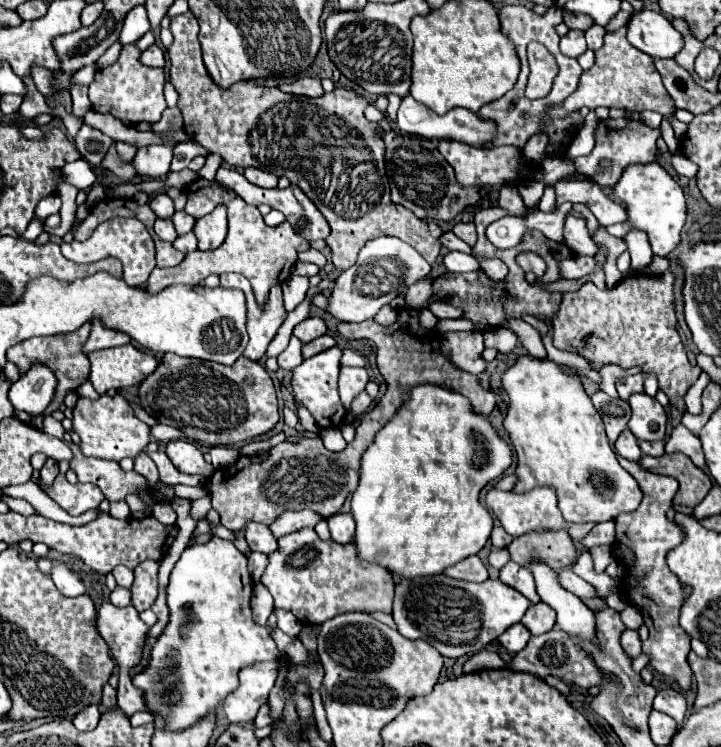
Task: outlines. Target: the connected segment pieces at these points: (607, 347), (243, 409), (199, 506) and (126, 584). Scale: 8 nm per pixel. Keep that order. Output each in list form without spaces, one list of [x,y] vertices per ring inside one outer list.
[[[630,273],[608,291],[600,291],[588,281],[578,291],[564,295],[558,313],[574,313],[574,347],[580,347],[582,357],[596,367],[616,363],[624,369],[640,367],[642,373],[654,373],[670,401],[684,401],[686,391],[700,375],[700,367],[688,361],[676,331],[674,273]]]
[[[166,353],[156,371],[140,383],[138,399],[148,415],[152,415],[158,423],[180,429],[192,443],[204,441],[210,445],[234,445],[264,435],[278,423],[278,401],[274,383],[266,369],[258,361],[248,361],[248,357],[238,357],[232,367],[226,367],[212,361]]]
[[[202,497],[198,501],[192,501],[192,505],[190,505],[190,515],[192,515],[194,521],[204,519],[208,511],[210,511],[210,499],[208,497]]]
[[[118,565],[118,567],[112,571],[112,575],[114,575],[114,579],[116,579],[116,583],[118,583],[120,587],[124,587],[124,589],[130,589],[130,585],[132,585],[132,579],[134,579],[134,575],[132,575],[132,569],[128,569],[128,567],[124,567],[124,565]]]

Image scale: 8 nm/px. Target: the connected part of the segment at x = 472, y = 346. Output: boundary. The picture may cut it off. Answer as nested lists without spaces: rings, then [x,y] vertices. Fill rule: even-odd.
[[[458,331],[458,333],[444,333],[442,337],[444,339],[440,343],[440,353],[446,355],[452,363],[456,363],[456,367],[472,375],[478,375],[486,369],[486,363],[480,357],[484,349],[480,333]]]

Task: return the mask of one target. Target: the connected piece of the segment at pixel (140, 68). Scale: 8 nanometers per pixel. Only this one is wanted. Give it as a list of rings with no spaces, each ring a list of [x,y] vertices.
[[[128,45],[128,47],[122,49],[122,53],[120,53],[120,57],[118,57],[118,61],[116,61],[114,65],[104,67],[104,69],[100,69],[100,71],[96,73],[94,81],[90,83],[88,97],[90,97],[90,101],[92,101],[92,109],[94,109],[94,111],[98,111],[98,113],[110,113],[110,115],[118,117],[124,125],[134,127],[136,123],[142,123],[142,121],[146,121],[146,123],[160,121],[162,111],[166,109],[166,101],[164,93],[162,93],[165,82],[166,74],[164,69],[144,67],[144,65],[140,63],[140,51],[138,51],[134,45]]]

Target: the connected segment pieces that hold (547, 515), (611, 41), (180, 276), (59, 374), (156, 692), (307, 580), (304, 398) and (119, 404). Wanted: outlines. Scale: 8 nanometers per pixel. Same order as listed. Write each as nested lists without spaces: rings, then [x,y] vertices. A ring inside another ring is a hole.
[[[536,487],[530,493],[510,493],[510,491],[488,491],[484,505],[498,517],[502,527],[512,535],[520,537],[528,531],[538,529],[562,529],[564,519],[556,507],[556,493],[552,487]]]
[[[626,27],[618,29],[616,33],[606,33],[604,37],[604,45],[596,51],[596,61],[594,67],[584,71],[580,75],[578,87],[572,95],[568,95],[568,99],[564,99],[562,103],[556,103],[552,107],[548,107],[548,115],[550,117],[564,117],[564,115],[572,115],[576,111],[580,111],[582,107],[594,109],[594,107],[616,107],[616,109],[624,109],[624,111],[656,111],[660,115],[668,115],[672,113],[672,101],[662,85],[662,77],[654,67],[654,59],[646,53],[632,47],[626,41]]]
[[[196,179],[194,183],[190,183],[186,187],[186,195],[188,195],[188,203],[186,203],[186,213],[192,215],[194,219],[200,219],[206,215],[206,207],[216,207],[218,203],[226,203],[228,205],[228,235],[226,235],[226,241],[218,247],[218,249],[210,249],[210,251],[194,251],[194,253],[188,253],[186,259],[182,263],[178,263],[176,267],[172,269],[154,269],[150,273],[150,279],[148,279],[148,285],[146,285],[146,291],[150,295],[154,293],[160,293],[162,289],[166,289],[168,285],[174,285],[174,283],[184,283],[184,285],[200,285],[208,275],[220,275],[220,273],[242,273],[250,283],[252,283],[252,289],[258,297],[258,303],[260,307],[264,307],[266,299],[268,299],[268,291],[282,283],[294,263],[296,263],[296,255],[306,251],[310,247],[310,243],[306,239],[302,239],[292,227],[288,221],[276,225],[276,227],[270,227],[264,223],[264,217],[260,215],[260,211],[252,205],[248,205],[240,195],[236,195],[232,189],[228,187],[222,187],[214,181],[206,181],[206,179]]]
[[[84,323],[84,327],[80,327],[78,331],[72,331],[68,335],[50,335],[50,337],[32,337],[28,341],[18,343],[16,347],[8,349],[8,361],[14,363],[20,369],[20,375],[24,375],[24,371],[28,371],[28,367],[32,367],[32,363],[44,363],[46,367],[52,369],[52,373],[58,379],[58,387],[56,387],[56,399],[52,399],[52,403],[46,407],[46,411],[42,413],[42,417],[52,415],[64,401],[64,395],[68,395],[70,391],[76,391],[82,383],[88,381],[90,375],[90,363],[88,357],[84,355],[84,343],[88,341],[92,325]]]
[[[212,537],[212,539],[210,539],[210,541],[208,541],[208,543],[206,543],[206,545],[194,545],[194,547],[188,547],[188,549],[184,549],[184,553],[182,553],[182,555],[180,555],[180,559],[178,559],[178,563],[176,563],[176,565],[174,565],[174,569],[172,569],[172,573],[170,573],[170,585],[168,585],[168,609],[170,609],[170,619],[168,619],[168,625],[166,625],[166,629],[164,629],[164,633],[162,633],[162,635],[160,635],[160,637],[158,637],[158,639],[156,639],[156,643],[154,643],[154,645],[152,645],[152,651],[150,651],[150,661],[148,661],[148,667],[146,667],[146,669],[144,669],[144,671],[140,671],[140,673],[136,673],[136,675],[134,675],[134,677],[132,677],[132,683],[134,683],[134,687],[138,687],[138,689],[142,689],[142,691],[144,691],[144,701],[146,701],[146,707],[148,707],[148,711],[150,711],[150,713],[152,713],[152,715],[154,715],[154,717],[160,717],[160,719],[164,719],[164,731],[184,731],[184,729],[188,729],[188,727],[194,727],[194,725],[196,725],[196,723],[198,723],[198,721],[200,721],[200,719],[204,719],[204,715],[208,715],[208,713],[216,713],[216,711],[218,711],[218,707],[220,707],[220,705],[222,705],[222,701],[224,701],[224,699],[226,699],[226,695],[228,695],[228,693],[232,693],[232,691],[234,691],[234,689],[236,689],[236,687],[238,687],[238,673],[240,673],[240,669],[242,669],[242,667],[248,667],[248,665],[252,665],[252,663],[258,663],[258,661],[268,661],[268,659],[280,659],[280,651],[278,651],[278,649],[276,649],[276,643],[274,643],[274,641],[272,641],[272,639],[270,639],[270,635],[268,635],[268,631],[266,631],[266,627],[260,627],[260,625],[258,625],[258,623],[256,623],[256,621],[254,621],[254,619],[252,619],[252,607],[250,607],[250,597],[252,597],[252,591],[254,591],[254,581],[252,581],[252,575],[250,575],[250,571],[248,571],[248,557],[246,557],[246,555],[244,555],[244,553],[240,553],[240,551],[238,551],[238,549],[236,549],[236,545],[234,545],[234,543],[232,543],[232,541],[224,541],[224,539],[220,539],[220,537]],[[168,681],[170,681],[170,683],[176,683],[176,691],[178,691],[178,697],[172,697],[172,701],[174,701],[174,705],[170,705],[170,701],[166,701],[166,699],[164,699],[164,697],[162,697],[162,693],[164,693],[164,689],[166,689],[166,685],[168,685]],[[164,703],[168,703],[168,705],[170,705],[170,707],[166,707],[166,709],[164,709],[164,707],[162,707],[162,705],[164,705]]]
[[[300,529],[296,533],[284,535],[278,539],[278,549],[268,555],[270,563],[262,575],[262,583],[268,587],[268,591],[274,597],[274,607],[276,609],[286,609],[292,611],[298,621],[302,623],[324,623],[340,613],[350,613],[350,611],[360,611],[360,613],[392,613],[392,603],[394,603],[394,579],[392,575],[378,567],[378,565],[362,565],[356,561],[356,549],[352,543],[340,545],[336,541],[322,541],[314,529]]]
[[[330,347],[328,351],[322,351],[310,359],[304,359],[292,373],[292,389],[296,401],[304,403],[308,411],[312,413],[316,425],[320,429],[338,429],[344,423],[346,409],[338,395],[338,371],[340,371],[340,347]]]
[[[120,393],[112,397],[102,395],[96,401],[78,399],[74,407],[72,427],[74,427],[74,433],[80,437],[78,447],[86,457],[120,461],[124,457],[136,457],[150,443],[150,427],[134,417],[128,401]]]

